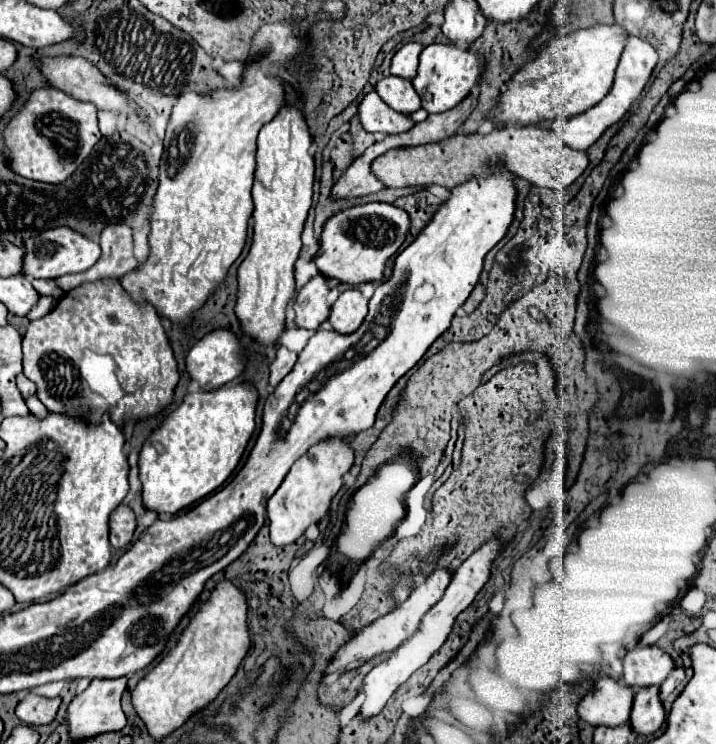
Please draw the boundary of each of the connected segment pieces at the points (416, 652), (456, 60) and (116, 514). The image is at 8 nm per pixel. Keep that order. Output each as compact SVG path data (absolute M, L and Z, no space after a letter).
M488 542L488 544L484 544L476 554L472 554L472 556L464 562L464 566L460 566L460 570L456 570L456 574L452 576L452 580L450 580L450 584L448 584L444 596L440 598L440 602L424 616L424 622L420 624L420 630L416 630L416 634L414 634L412 638L408 638L408 642L402 642L400 648L394 650L392 656L390 656L386 662L382 662L380 666L376 666L376 668L366 676L364 686L360 688L360 692L366 694L366 702L364 702L362 708L360 708L360 712L362 712L364 716L370 718L370 716L378 714L378 712L384 708L384 704L388 702L390 694L392 694L400 684L404 684L420 666L424 666L424 664L430 660L430 656L444 644L444 638L448 638L456 616L472 604L474 596L478 594L478 590L480 590L480 588L484 586L484 582L488 580L488 576L490 576L490 564L492 564L492 560L500 554L500 550L502 550L502 544L500 544L500 542Z
M430 44L420 54L418 72L412 78L412 86L422 100L426 112L444 112L454 108L466 94L470 94L482 74L484 62L470 50L460 50L452 44Z
M120 504L110 514L110 544L112 544L112 548L118 550L118 548L128 546L134 536L134 530L136 530L134 512L126 504Z

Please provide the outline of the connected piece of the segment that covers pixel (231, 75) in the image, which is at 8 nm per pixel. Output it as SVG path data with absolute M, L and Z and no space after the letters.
M224 62L220 66L220 74L224 74L224 78L228 78L232 86L240 86L244 80L244 64L242 62Z

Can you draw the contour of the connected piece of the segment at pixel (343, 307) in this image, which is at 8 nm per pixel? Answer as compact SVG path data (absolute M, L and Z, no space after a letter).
M348 288L332 304L328 320L336 332L350 334L362 324L366 314L368 314L368 298L364 298L360 290Z

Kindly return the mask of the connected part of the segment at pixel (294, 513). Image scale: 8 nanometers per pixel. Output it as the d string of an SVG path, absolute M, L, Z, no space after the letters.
M334 438L312 446L312 450L308 450L292 464L280 488L266 502L270 542L274 546L280 548L296 542L310 524L320 522L326 516L330 500L342 488L342 476L350 470L352 462L354 462L352 448L342 438Z

